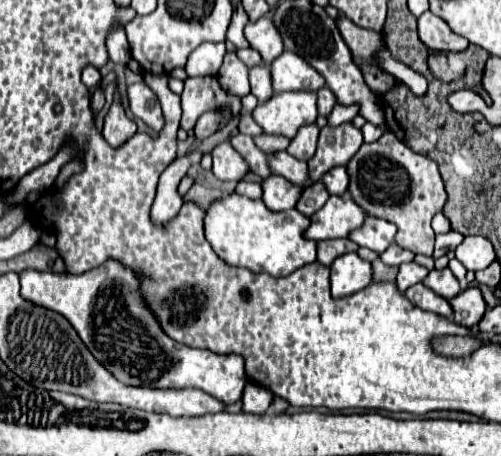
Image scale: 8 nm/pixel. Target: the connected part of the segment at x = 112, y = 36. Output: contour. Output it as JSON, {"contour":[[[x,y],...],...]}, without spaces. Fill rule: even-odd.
{"contour":[[[113,26],[111,30],[113,32],[107,34],[107,42],[105,42],[109,60],[113,60],[115,64],[119,64],[119,62],[127,64],[129,62],[129,44],[127,44],[125,30],[123,30],[123,26]]]}

